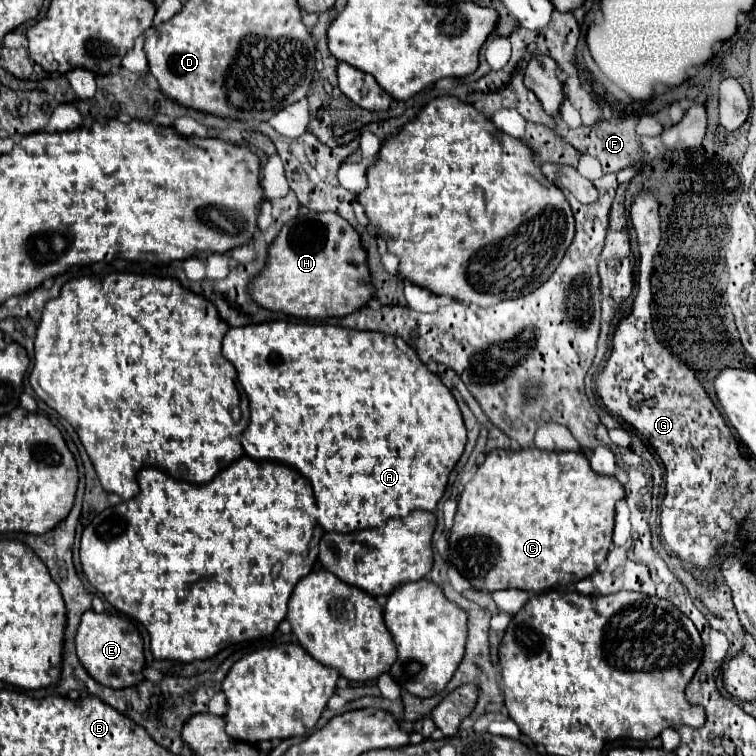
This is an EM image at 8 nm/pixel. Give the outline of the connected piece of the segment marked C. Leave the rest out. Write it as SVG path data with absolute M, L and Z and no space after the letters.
M491 450L477 474L463 488L453 528L449 534L449 564L469 580L475 590L525 590L541 592L555 584L573 584L591 576L605 560L615 518L615 502L623 498L623 486L613 476L599 476L591 470L581 452Z

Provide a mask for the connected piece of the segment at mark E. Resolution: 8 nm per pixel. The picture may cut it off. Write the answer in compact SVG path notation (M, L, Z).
M93 610L83 612L81 624L75 634L75 652L83 668L89 676L109 688L127 688L143 680L143 640L135 628L135 624L127 618L119 618L113 614L97 614Z

